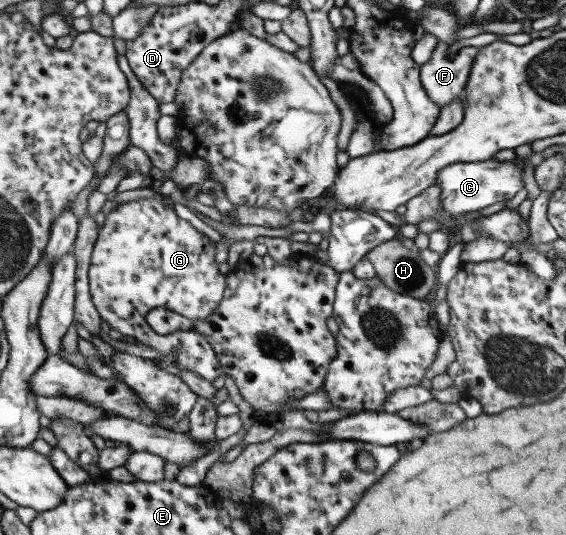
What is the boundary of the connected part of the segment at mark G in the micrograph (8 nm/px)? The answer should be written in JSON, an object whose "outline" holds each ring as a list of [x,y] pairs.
{"outline":[[[156,192],[156,195],[158,196],[120,203],[106,214],[104,224],[99,228],[98,239],[94,242],[89,263],[90,296],[101,319],[110,324],[110,329],[120,331],[124,336],[134,337],[139,343],[150,345],[163,356],[172,356],[175,354],[174,349],[178,349],[178,356],[174,358],[173,365],[178,369],[194,371],[196,375],[212,382],[224,371],[206,337],[202,337],[196,329],[176,330],[171,334],[162,335],[154,331],[146,321],[149,311],[164,307],[165,311],[176,313],[184,323],[203,324],[206,316],[216,310],[226,291],[226,276],[221,275],[214,260],[216,242],[180,218],[174,208],[164,206],[166,196],[159,192]]]}

